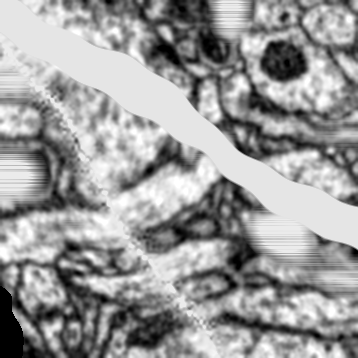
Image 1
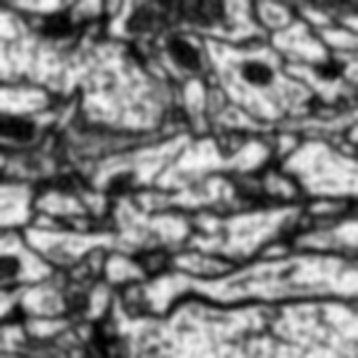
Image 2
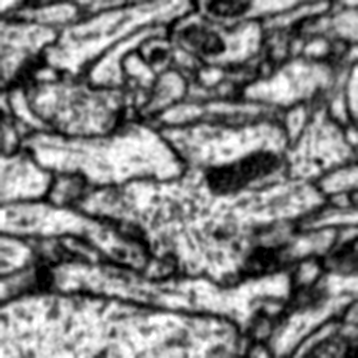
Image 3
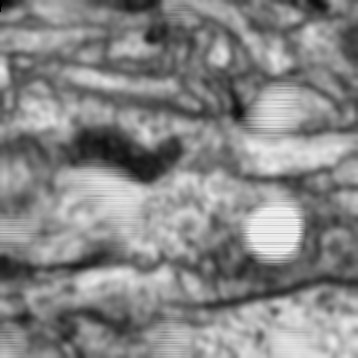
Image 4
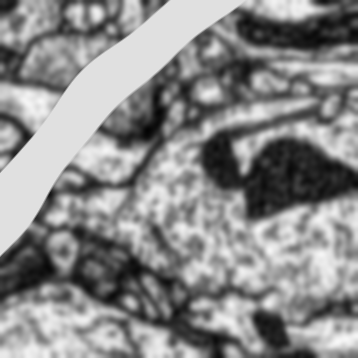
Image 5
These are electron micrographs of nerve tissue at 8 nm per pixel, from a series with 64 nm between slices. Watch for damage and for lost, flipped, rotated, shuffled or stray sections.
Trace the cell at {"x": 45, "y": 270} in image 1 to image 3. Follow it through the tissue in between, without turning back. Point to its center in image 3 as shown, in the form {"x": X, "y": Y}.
{"x": 356, "y": 247}

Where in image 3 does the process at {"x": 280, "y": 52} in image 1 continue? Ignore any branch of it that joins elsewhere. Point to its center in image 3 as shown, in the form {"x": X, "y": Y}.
{"x": 105, "y": 72}

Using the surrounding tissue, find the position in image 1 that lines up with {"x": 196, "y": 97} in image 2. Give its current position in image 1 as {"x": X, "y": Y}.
{"x": 212, "y": 84}

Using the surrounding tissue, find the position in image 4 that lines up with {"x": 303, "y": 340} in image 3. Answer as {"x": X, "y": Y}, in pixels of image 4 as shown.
{"x": 59, "y": 332}

